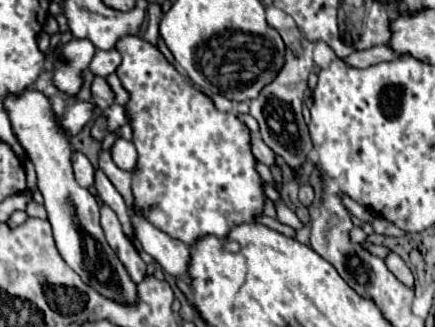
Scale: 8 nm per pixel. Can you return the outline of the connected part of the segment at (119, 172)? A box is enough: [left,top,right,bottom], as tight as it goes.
[99,151,135,213]

